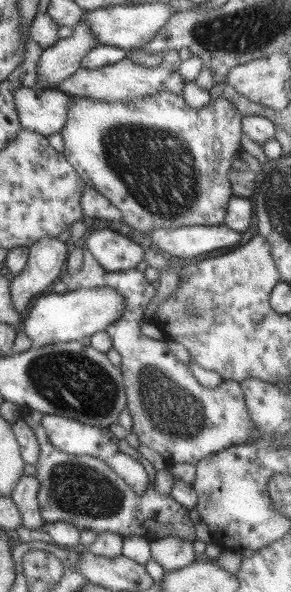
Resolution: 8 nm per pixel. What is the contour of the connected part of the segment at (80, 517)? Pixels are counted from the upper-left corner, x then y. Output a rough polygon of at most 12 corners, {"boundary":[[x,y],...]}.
{"boundary":[[42,412],[18,416],[38,441],[35,476],[44,522],[122,538],[163,524],[192,541],[170,494],[136,494],[106,463],[52,446]]}

